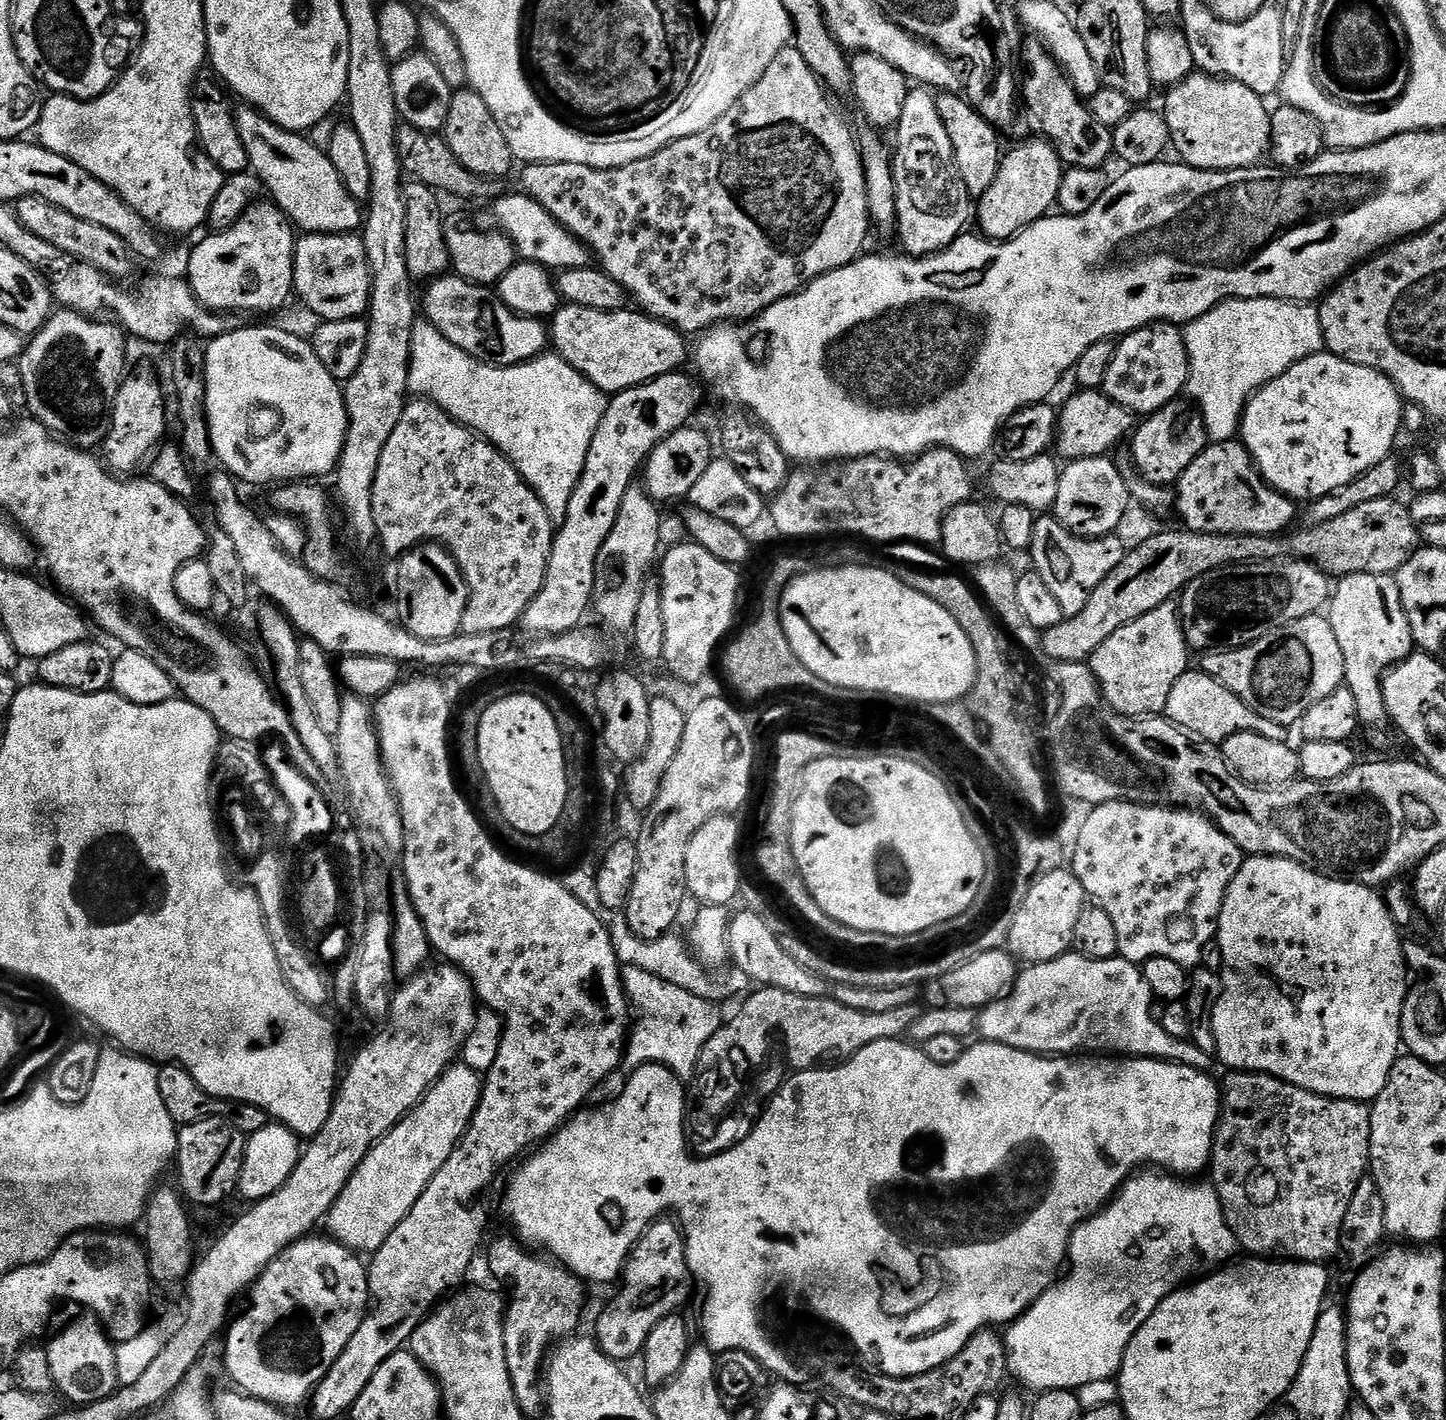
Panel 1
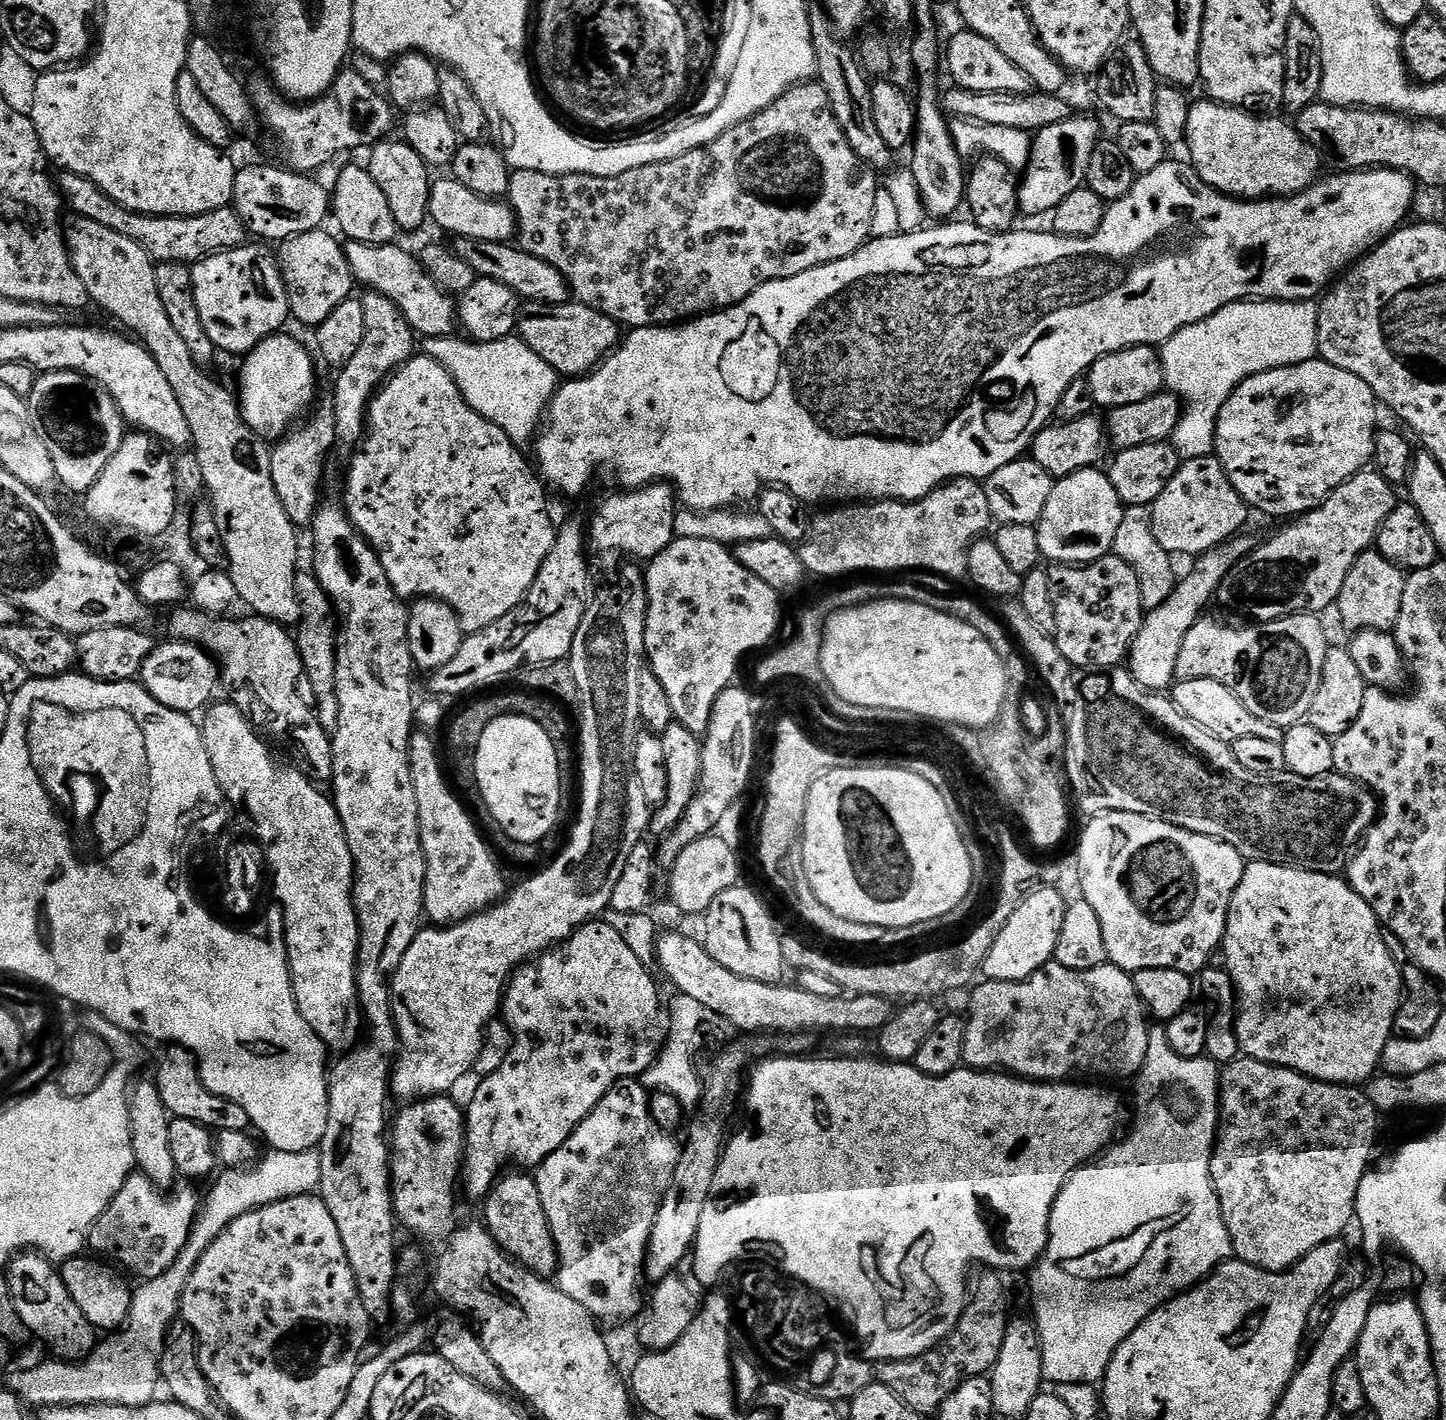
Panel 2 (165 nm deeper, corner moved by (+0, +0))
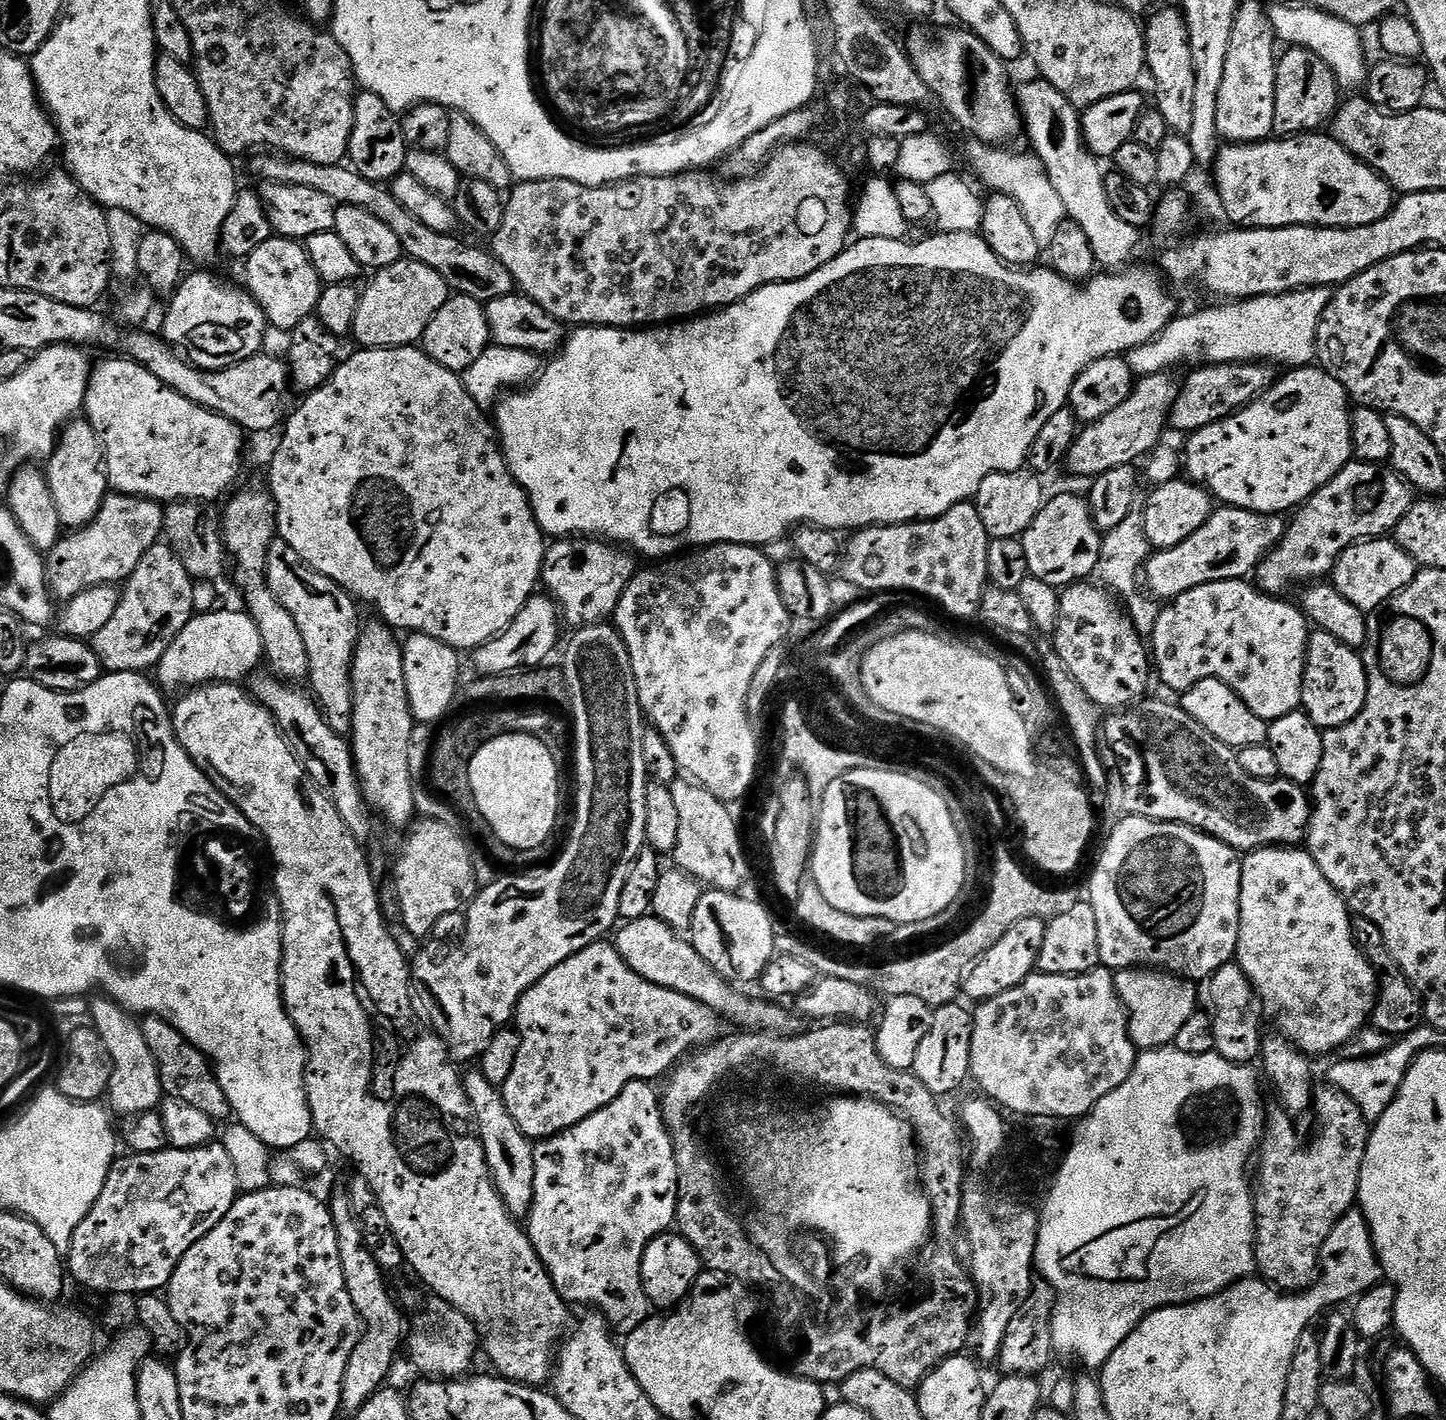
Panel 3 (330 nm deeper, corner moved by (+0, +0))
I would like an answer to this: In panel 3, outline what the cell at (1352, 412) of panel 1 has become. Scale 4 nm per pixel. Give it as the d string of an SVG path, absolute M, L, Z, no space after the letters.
M1300 366L1295 370L1279 377L1276 385L1266 390L1256 399L1253 404L1247 404L1245 408L1225 420L1214 422L1202 430L1191 433L1187 437L1188 449L1182 452L1182 468L1186 473L1187 479L1191 483L1209 491L1221 505L1234 508L1245 508L1251 512L1266 512L1269 514L1288 514L1293 510L1299 509L1300 505L1305 504L1316 491L1322 486L1329 484L1337 474L1353 459L1352 454L1352 413L1350 411L1350 397L1348 391L1339 384L1329 372L1325 372L1319 366Z

